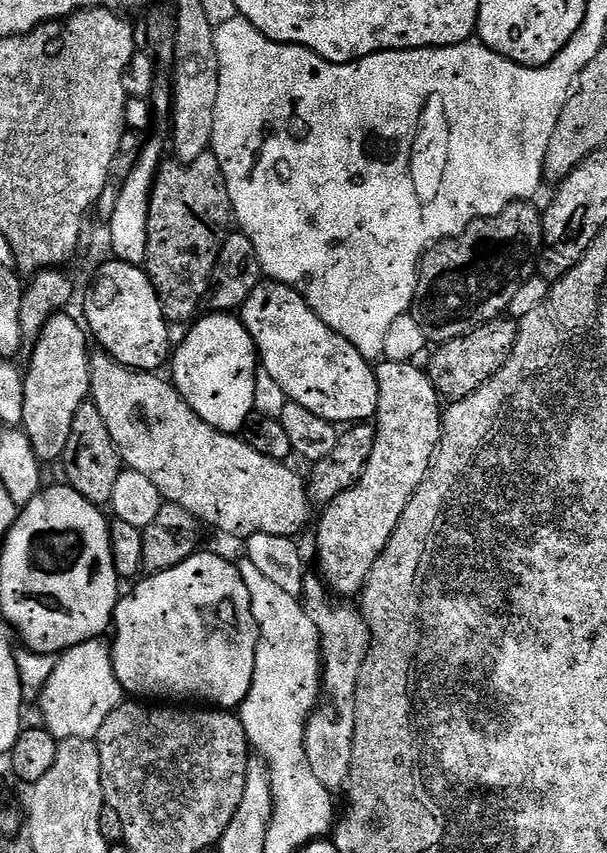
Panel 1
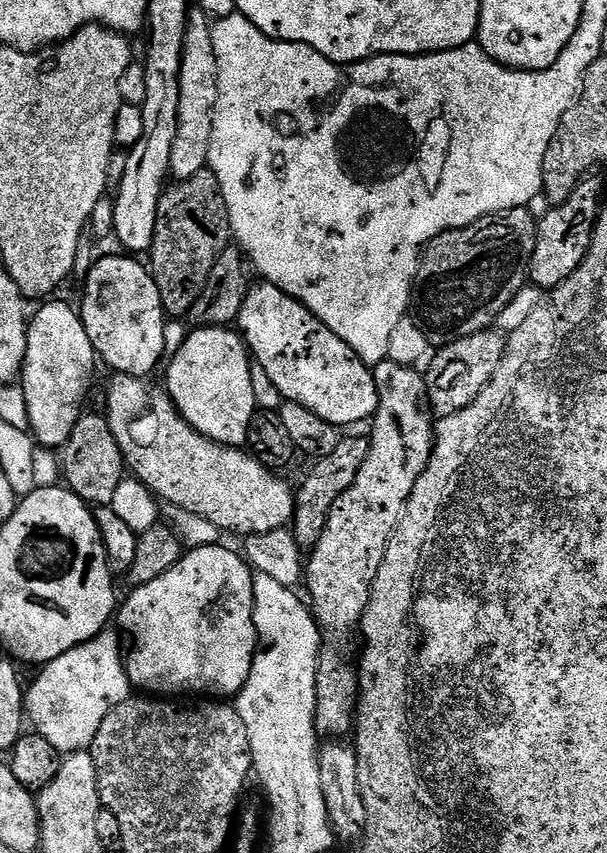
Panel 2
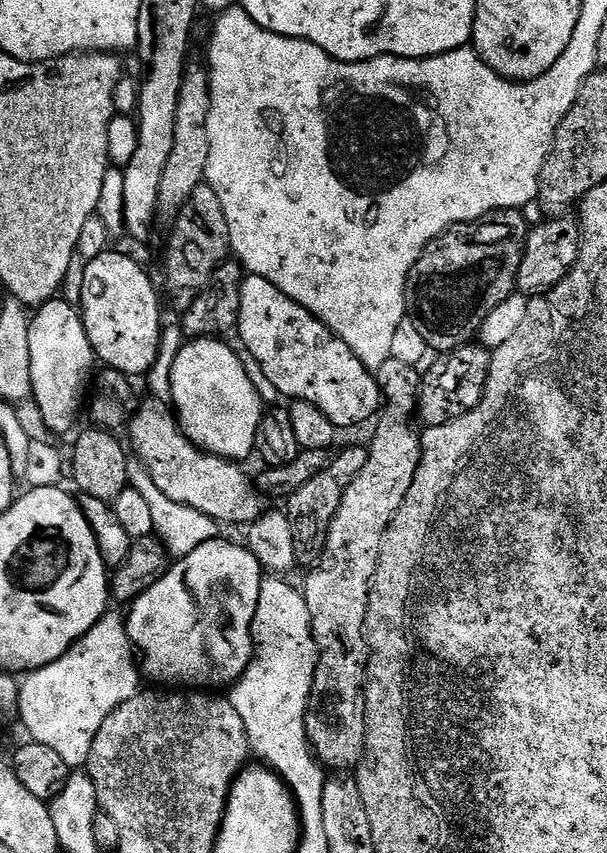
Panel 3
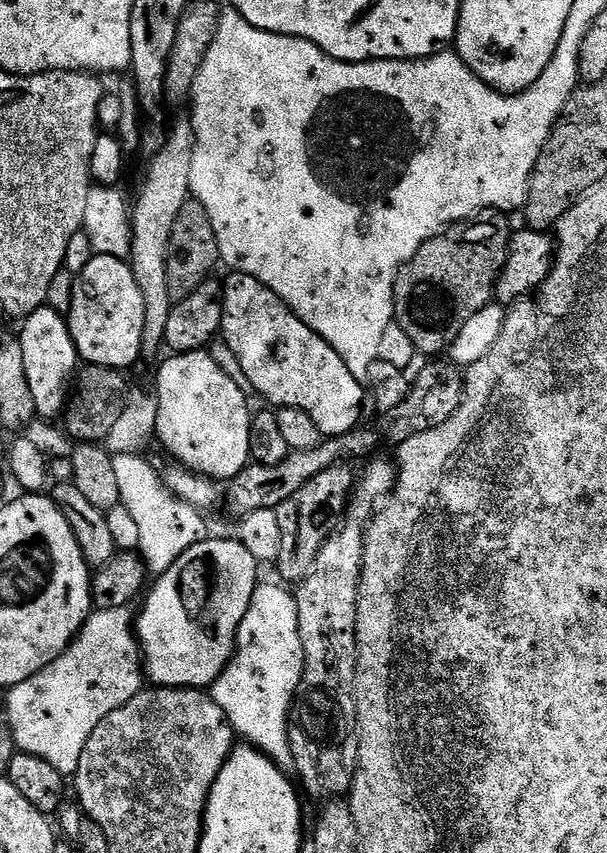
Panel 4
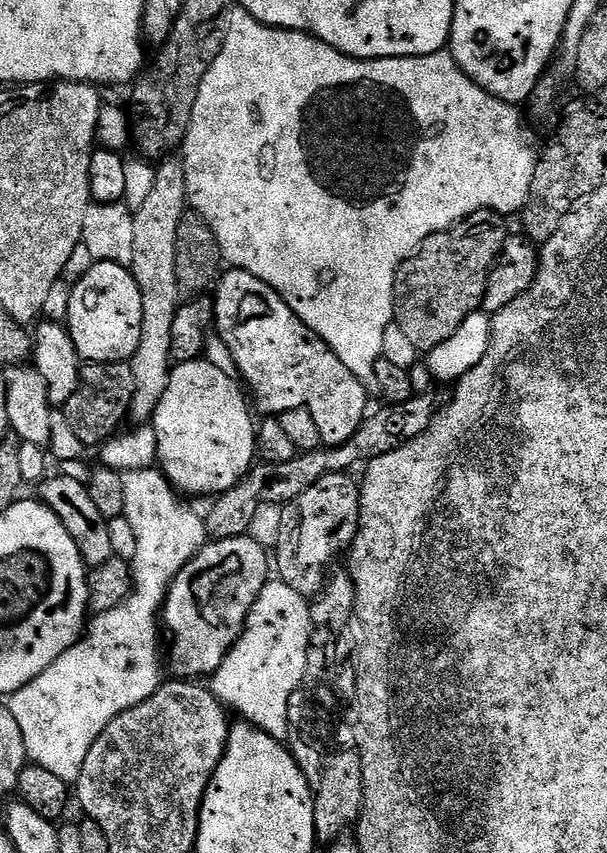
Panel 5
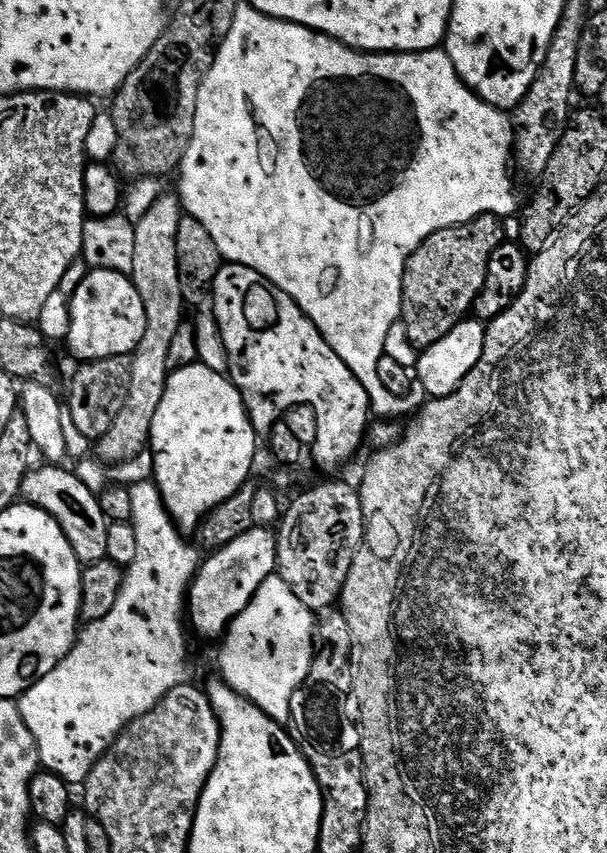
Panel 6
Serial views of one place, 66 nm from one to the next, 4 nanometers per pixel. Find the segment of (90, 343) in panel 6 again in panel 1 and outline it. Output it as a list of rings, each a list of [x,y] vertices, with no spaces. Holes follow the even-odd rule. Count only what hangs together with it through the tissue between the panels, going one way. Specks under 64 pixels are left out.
[[[115,258],[109,259],[109,264],[104,264],[96,272],[92,285],[88,288],[88,297],[84,300],[84,316],[87,331],[91,339],[98,343],[99,351],[107,356],[112,356],[122,366],[133,368],[139,372],[156,372],[160,367],[165,367],[170,356],[170,345],[167,330],[170,321],[164,317],[164,307],[160,296],[154,290],[147,271],[139,264],[127,264]]]

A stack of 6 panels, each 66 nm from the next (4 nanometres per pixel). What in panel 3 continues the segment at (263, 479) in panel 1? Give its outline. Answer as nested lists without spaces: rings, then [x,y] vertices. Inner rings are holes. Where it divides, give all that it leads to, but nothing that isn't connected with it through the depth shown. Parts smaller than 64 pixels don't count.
[[[149,402],[135,409],[126,425],[127,443],[135,459],[149,472],[155,486],[173,502],[208,515],[220,526],[225,524],[253,524],[266,511],[265,497],[255,483],[243,472],[239,463],[223,460],[202,451],[198,445],[188,440],[188,435],[180,428],[180,422],[170,411],[167,403]]]

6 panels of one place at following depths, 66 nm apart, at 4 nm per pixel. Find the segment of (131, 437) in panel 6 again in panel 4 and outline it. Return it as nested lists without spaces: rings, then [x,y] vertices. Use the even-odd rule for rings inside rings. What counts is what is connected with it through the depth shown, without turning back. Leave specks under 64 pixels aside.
[[[180,120],[167,133],[159,152],[151,157],[148,180],[132,210],[133,246],[130,263],[142,287],[146,301],[145,339],[163,341],[174,297],[170,290],[170,262],[174,252],[173,230],[177,218],[191,197],[191,169],[194,162],[196,134],[191,123]]]

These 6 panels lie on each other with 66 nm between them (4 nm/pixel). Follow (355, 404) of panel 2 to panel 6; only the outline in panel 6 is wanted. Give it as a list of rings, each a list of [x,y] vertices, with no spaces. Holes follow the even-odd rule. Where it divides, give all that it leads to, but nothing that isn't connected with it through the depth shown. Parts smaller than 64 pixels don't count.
[[[225,263],[214,278],[212,287],[210,289],[210,307],[216,314],[216,321],[220,327],[222,334],[222,342],[226,342],[226,350],[228,351],[228,371],[227,375],[230,377],[236,389],[242,394],[244,405],[248,411],[250,422],[254,426],[254,430],[258,434],[267,434],[271,432],[275,424],[281,423],[284,414],[289,412],[294,406],[299,404],[309,404],[311,408],[318,414],[318,438],[314,445],[316,451],[316,460],[322,467],[332,474],[335,468],[340,468],[356,451],[360,448],[360,443],[365,443],[366,433],[370,428],[370,401],[366,390],[362,386],[362,382],[358,382],[358,378],[354,378],[354,374],[350,370],[350,366],[346,366],[346,362],[342,362],[342,358],[338,358],[338,354],[334,354],[334,350],[326,342],[326,338],[322,338],[322,334],[314,326],[314,322],[310,322],[310,318],[301,310],[301,308],[294,302],[294,298],[290,298],[290,294],[286,294],[282,290],[278,290],[278,286],[274,286],[266,278],[262,278],[262,274],[258,274],[254,270],[250,270],[241,264]]]

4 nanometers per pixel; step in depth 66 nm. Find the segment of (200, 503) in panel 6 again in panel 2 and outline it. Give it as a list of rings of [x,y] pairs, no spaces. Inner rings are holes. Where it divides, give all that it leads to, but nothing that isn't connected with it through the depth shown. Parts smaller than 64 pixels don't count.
[[[228,326],[197,327],[187,333],[181,349],[167,361],[166,368],[167,365],[166,391],[186,422],[190,422],[194,430],[219,444],[247,445],[250,422],[258,409],[254,386],[250,383],[253,361],[243,335]]]

